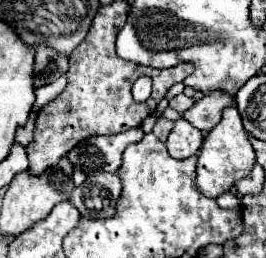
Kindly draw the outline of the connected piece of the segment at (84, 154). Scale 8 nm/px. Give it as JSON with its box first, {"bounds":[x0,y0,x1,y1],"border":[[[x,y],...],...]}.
{"bounds":[68,127,144,175],"border":[[[140,127],[128,129],[116,135],[94,135],[80,141],[70,153],[68,159],[72,161],[74,169],[92,175],[98,171],[114,173],[122,163],[122,153],[128,145],[140,141],[144,131]]]}

